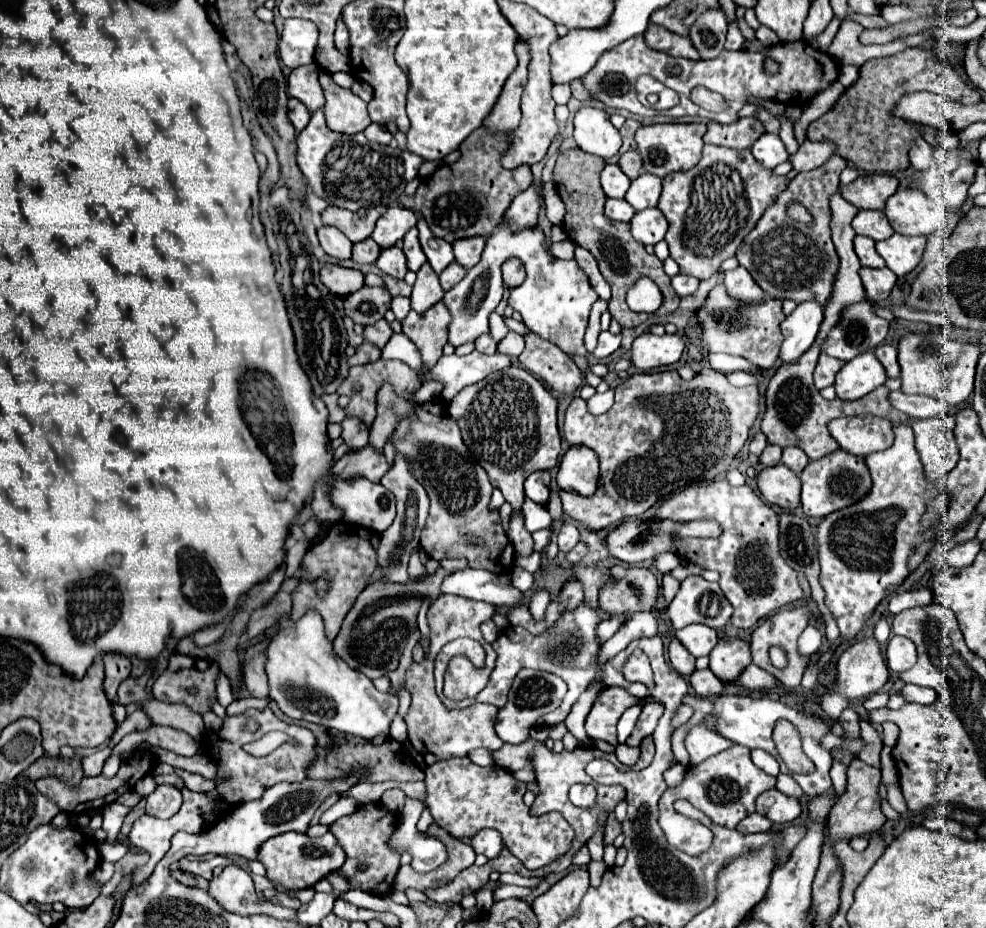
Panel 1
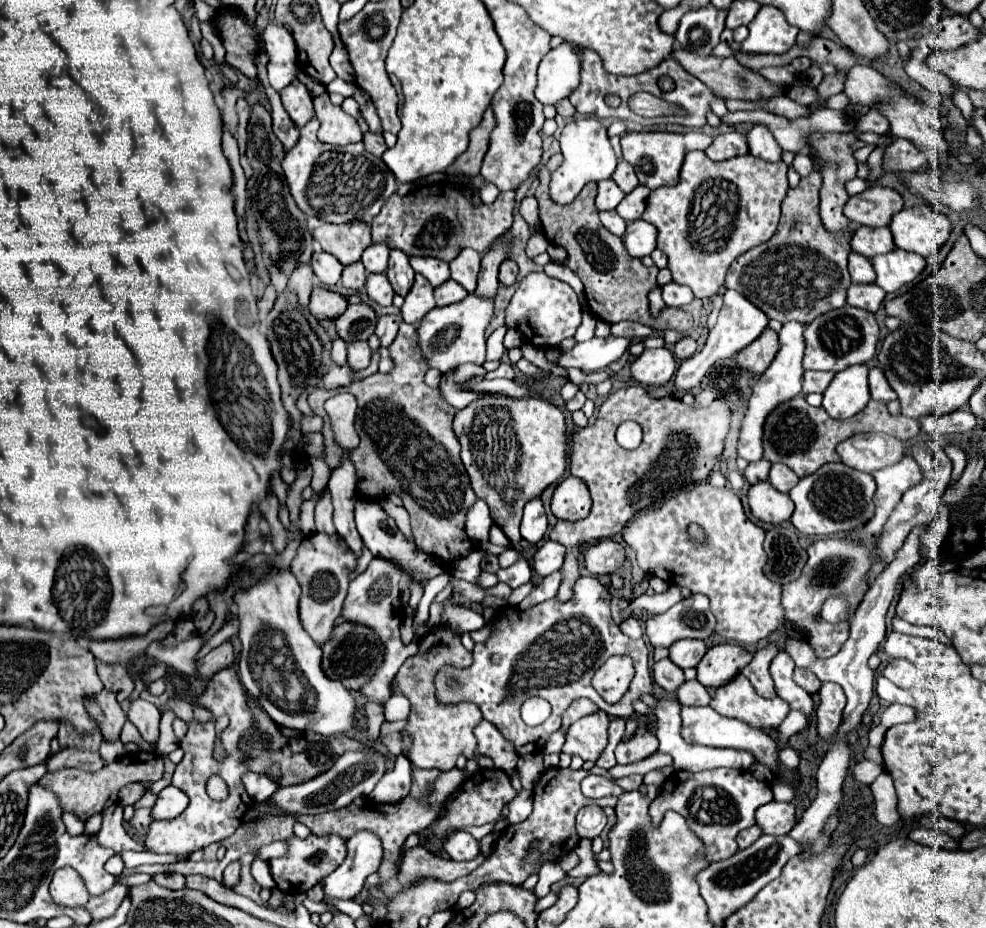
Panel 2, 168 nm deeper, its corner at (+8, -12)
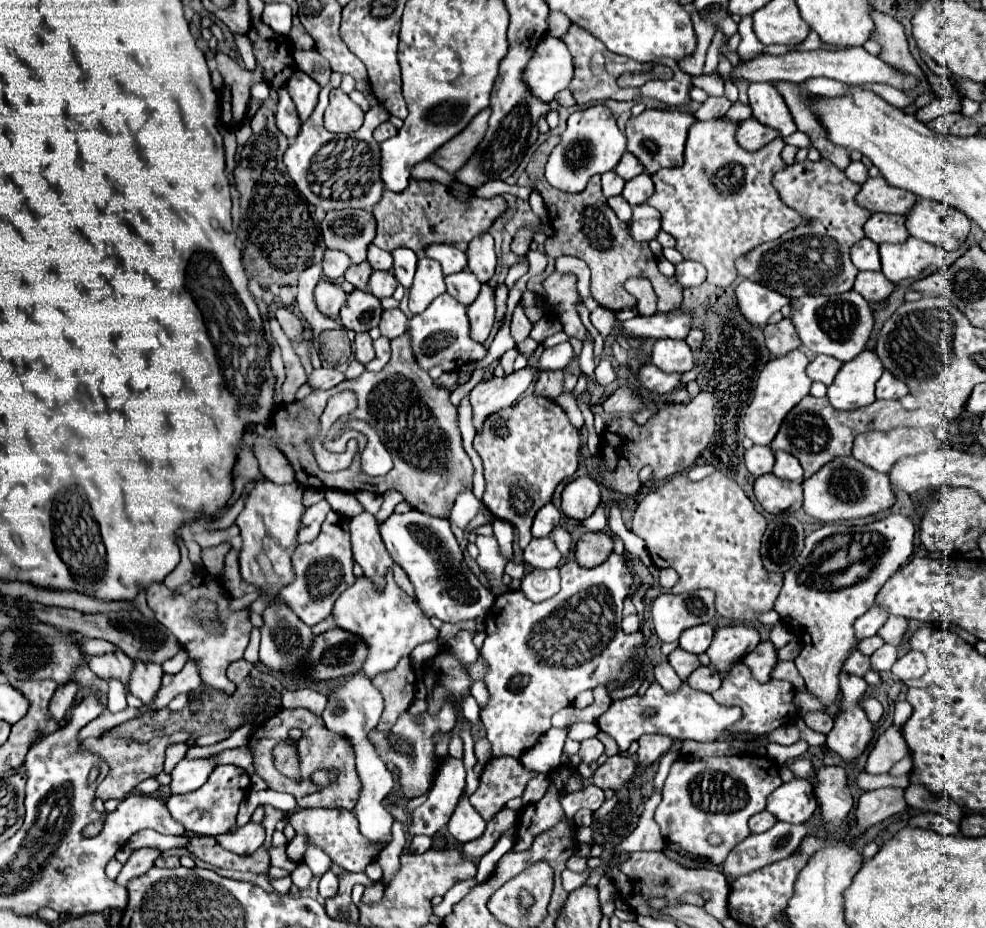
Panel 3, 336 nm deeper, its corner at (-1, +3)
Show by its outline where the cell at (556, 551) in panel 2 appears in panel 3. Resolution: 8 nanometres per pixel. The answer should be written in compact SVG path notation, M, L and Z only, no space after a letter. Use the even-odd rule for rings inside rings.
M551 537L531 539L527 549L523 551L523 559L533 569L553 569L561 561L561 553L551 541Z

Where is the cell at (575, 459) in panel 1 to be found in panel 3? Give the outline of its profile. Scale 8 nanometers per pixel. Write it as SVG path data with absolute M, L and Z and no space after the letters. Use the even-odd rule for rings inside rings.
M577 477L563 489L561 511L569 519L583 521L593 515L597 505L601 503L601 491L591 477Z

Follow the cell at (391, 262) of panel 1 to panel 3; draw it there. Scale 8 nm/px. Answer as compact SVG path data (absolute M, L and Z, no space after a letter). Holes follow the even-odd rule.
M373 271L369 279L369 293L375 297L391 297L397 289L397 279L393 277L391 271Z

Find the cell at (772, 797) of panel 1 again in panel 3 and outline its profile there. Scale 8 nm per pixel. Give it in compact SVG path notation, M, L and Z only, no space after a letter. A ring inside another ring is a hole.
M793 779L783 783L775 793L771 793L767 801L767 811L773 813L779 821L785 823L805 823L813 811L817 809L817 801L811 793L811 783L805 779Z

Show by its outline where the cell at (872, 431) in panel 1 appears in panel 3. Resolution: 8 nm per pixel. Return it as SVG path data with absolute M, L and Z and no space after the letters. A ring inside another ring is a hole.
M895 427L889 433L873 431L855 437L853 457L871 469L877 469L879 473L889 473L895 461L907 455L917 455L933 443L939 445L931 433L927 435L913 427Z

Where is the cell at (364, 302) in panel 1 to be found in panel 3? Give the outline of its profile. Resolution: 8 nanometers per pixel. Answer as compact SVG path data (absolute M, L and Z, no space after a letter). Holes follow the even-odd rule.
M353 291L347 295L347 303L341 307L341 323L359 333L371 331L379 325L381 319L381 303L369 291Z

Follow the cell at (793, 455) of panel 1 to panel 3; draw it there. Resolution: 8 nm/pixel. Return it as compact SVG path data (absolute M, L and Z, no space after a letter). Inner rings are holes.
M775 451L775 467L773 473L779 479L789 479L789 481L801 481L803 477L803 467L801 463L787 451Z

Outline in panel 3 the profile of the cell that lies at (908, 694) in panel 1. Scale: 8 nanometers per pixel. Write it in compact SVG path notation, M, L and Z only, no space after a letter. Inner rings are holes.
M897 701L897 705L895 705L895 725L903 725L907 719L909 719L909 715L911 715L911 705L907 703L907 701Z

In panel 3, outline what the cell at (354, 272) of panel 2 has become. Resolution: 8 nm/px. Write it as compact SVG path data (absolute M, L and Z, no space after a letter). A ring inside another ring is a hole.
M363 261L361 265L351 265L345 273L345 279L355 287L355 289L367 289L369 277L371 277L371 265L367 261Z

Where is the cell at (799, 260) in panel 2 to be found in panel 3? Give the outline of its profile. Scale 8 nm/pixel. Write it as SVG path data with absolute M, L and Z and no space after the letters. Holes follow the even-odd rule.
M827 159L795 163L779 171L773 183L781 201L805 215L809 225L797 227L775 241L759 245L749 255L739 257L739 261L735 261L737 273L791 299L799 295L837 295L849 291L859 273L849 259L849 249L855 241L865 237L863 225L871 217L871 211L855 203L859 185L849 181L845 173Z

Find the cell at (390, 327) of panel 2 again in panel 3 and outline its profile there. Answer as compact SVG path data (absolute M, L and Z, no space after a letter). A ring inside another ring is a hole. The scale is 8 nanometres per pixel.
M399 307L383 311L379 331L387 339L395 339L395 337L399 337L399 335L403 335L407 331L407 317L403 315L403 311Z

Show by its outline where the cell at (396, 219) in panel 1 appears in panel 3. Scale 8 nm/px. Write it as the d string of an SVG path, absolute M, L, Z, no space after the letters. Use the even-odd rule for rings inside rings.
M375 245L369 247L367 261L369 261L369 265L371 265L373 271L389 271L389 269L393 267L393 257L391 257L391 253L387 253L387 251L383 251L383 249L375 247Z

